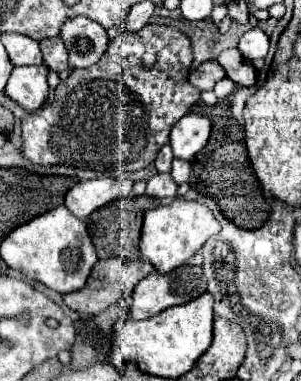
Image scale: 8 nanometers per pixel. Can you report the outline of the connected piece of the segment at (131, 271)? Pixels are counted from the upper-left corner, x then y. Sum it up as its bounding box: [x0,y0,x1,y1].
[64,258,154,314]

